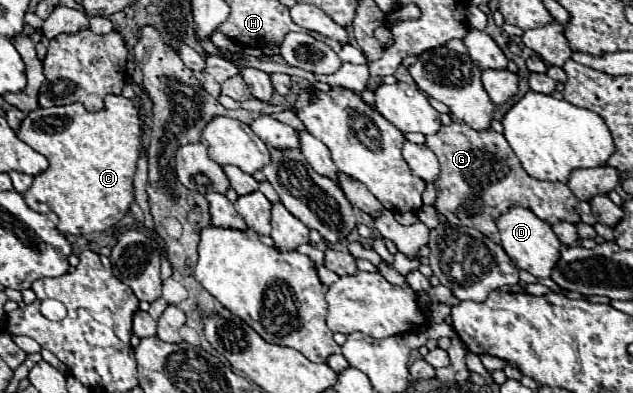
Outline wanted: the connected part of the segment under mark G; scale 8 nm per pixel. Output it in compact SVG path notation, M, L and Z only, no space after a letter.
M453 122L449 126L441 126L441 130L433 136L427 136L427 148L435 152L441 164L441 174L437 178L437 200L433 208L447 218L449 224L471 226L483 232L493 242L499 242L495 220L505 214L505 206L523 206L529 208L537 218L547 224L555 222L571 222L579 224L577 214L577 198L563 182L539 182L531 178L515 152L507 144L503 134L493 130L477 132L471 130L463 122Z

